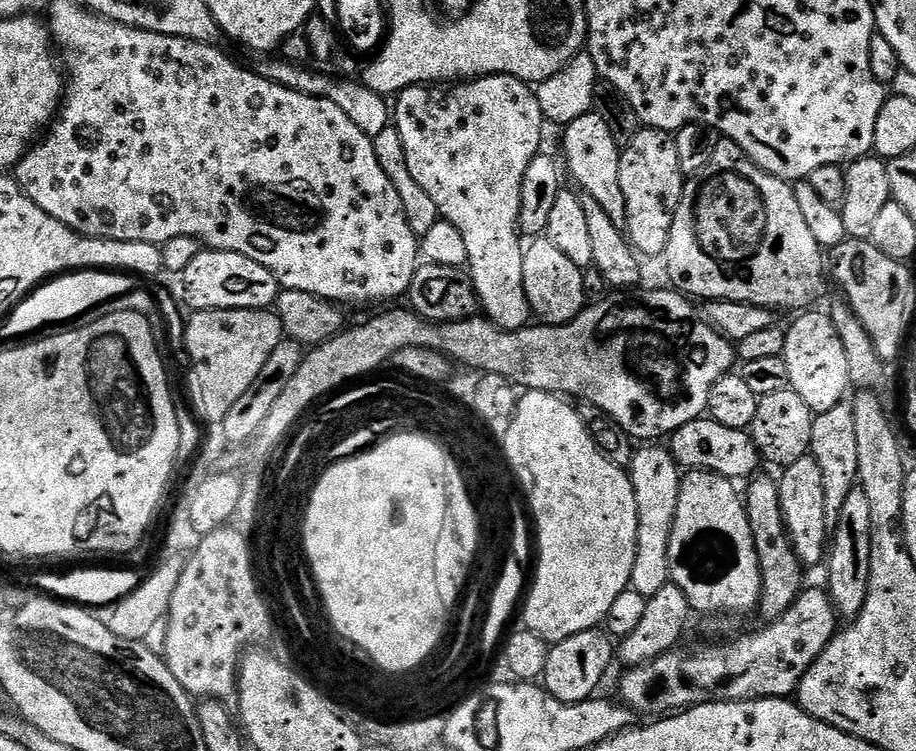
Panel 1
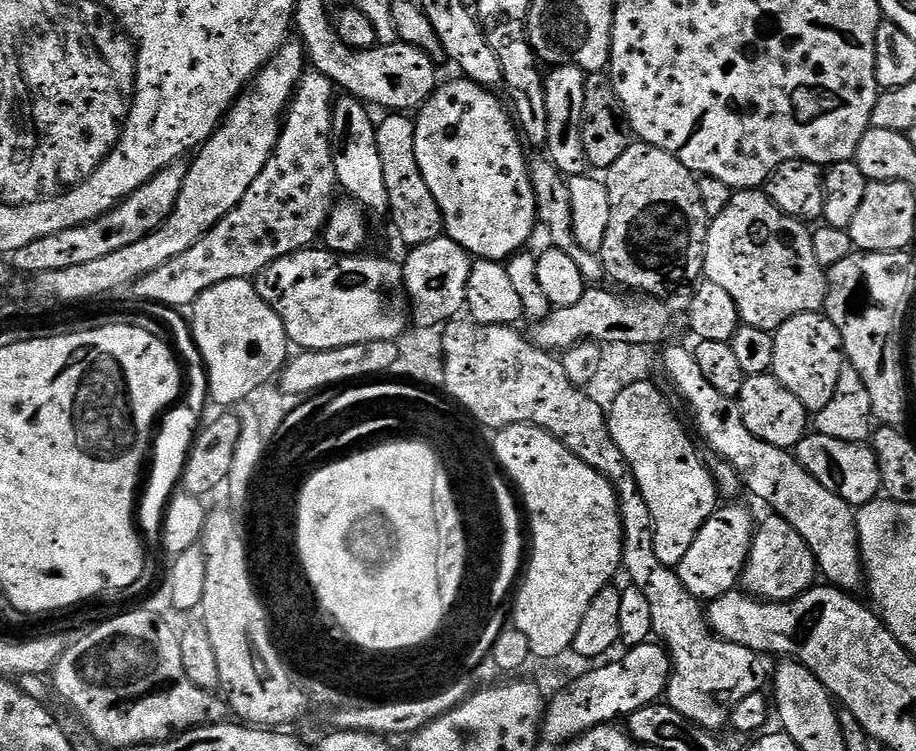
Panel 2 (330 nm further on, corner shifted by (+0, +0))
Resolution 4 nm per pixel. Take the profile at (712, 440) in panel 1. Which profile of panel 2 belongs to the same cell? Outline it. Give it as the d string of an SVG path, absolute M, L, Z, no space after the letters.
M806 434L797 442L794 449L796 461L804 467L830 494L838 494L846 503L859 506L869 504L881 495L880 467L876 454L867 443L851 444L838 438L830 438L819 434Z

